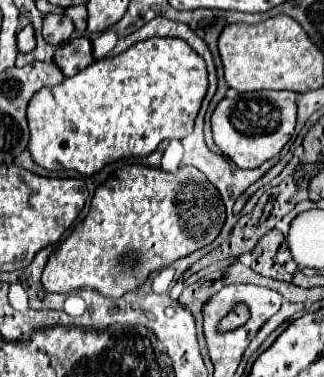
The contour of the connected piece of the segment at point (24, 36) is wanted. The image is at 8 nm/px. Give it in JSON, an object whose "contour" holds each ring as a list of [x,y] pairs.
{"contour":[[[28,24],[18,32],[18,50],[20,52],[32,52],[36,48],[36,38],[34,38],[34,28]]]}

